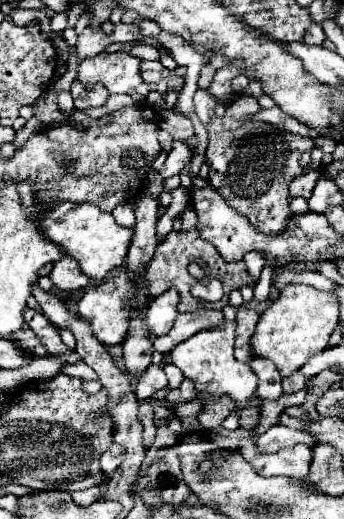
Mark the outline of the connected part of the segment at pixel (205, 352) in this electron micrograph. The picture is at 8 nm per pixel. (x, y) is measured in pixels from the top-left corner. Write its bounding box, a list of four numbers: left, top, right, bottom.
[172,322,262,430]

